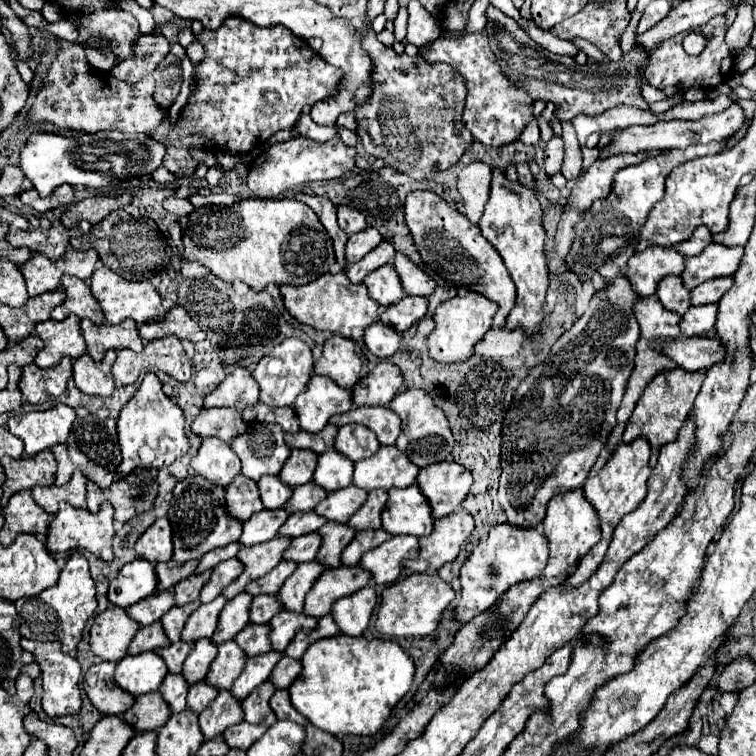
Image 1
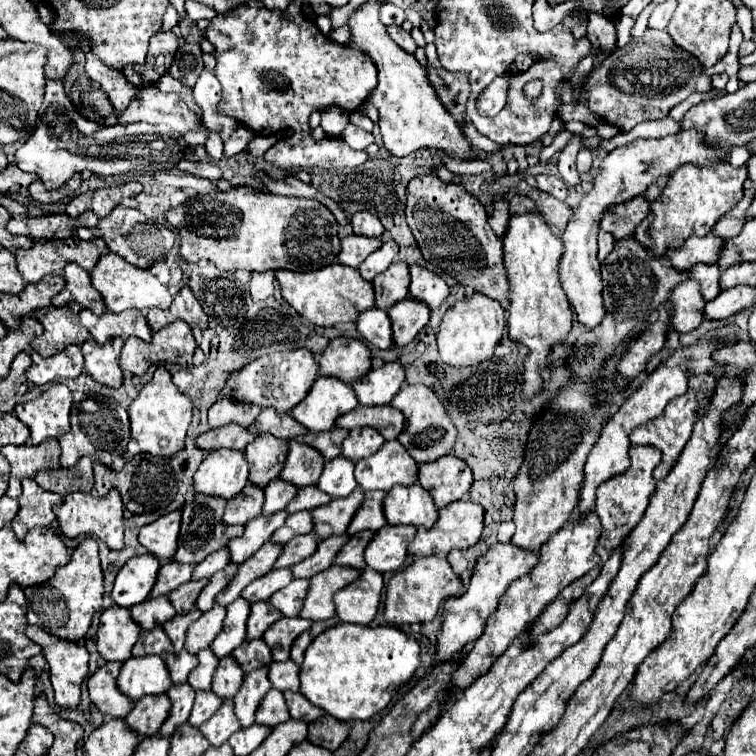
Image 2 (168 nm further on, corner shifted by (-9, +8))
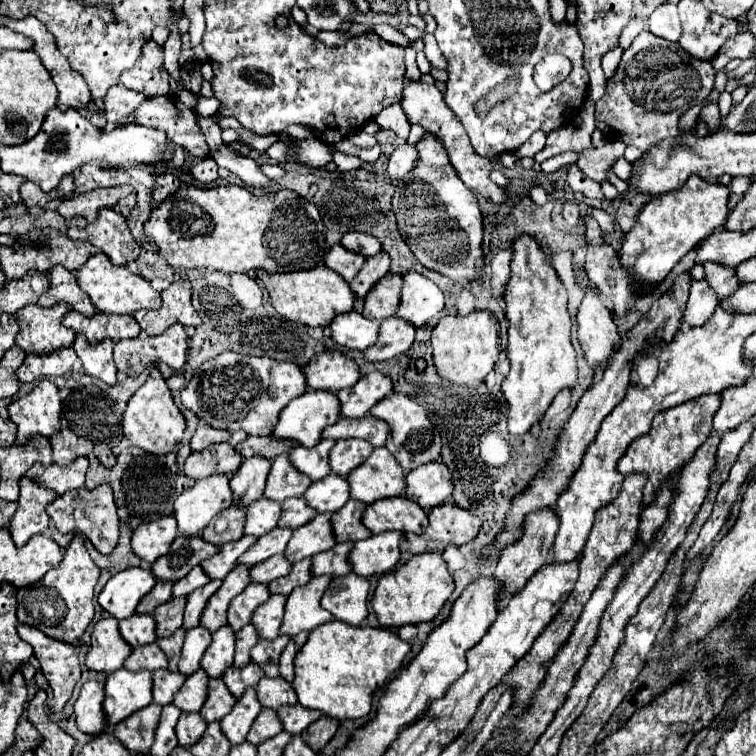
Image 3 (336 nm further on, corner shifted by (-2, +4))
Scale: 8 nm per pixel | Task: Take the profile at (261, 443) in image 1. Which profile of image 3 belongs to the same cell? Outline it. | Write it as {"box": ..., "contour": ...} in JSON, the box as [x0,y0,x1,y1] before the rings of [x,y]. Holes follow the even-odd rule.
{"box":[230,454,270,506],"contour":[[[256,454],[254,458],[246,458],[230,480],[234,500],[238,504],[244,504],[244,506],[258,500],[264,492],[268,472],[270,472],[270,460],[268,458],[262,458],[260,454]]]}

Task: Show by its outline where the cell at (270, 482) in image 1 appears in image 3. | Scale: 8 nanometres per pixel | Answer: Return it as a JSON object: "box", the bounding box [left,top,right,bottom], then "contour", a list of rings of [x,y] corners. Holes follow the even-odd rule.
{"box":[244,496,280,536],"contour":[[[262,496],[258,502],[252,502],[248,506],[244,532],[252,536],[262,536],[278,524],[278,518],[280,518],[280,504],[270,502],[270,498]]]}

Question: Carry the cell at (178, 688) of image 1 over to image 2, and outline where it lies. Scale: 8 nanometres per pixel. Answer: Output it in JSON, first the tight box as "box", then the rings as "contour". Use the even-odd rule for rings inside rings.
{"box":[159,684,195,738],"contour":[[[187,684],[185,686],[171,686],[167,696],[171,698],[171,712],[169,712],[169,718],[163,722],[159,734],[163,738],[171,738],[175,728],[181,726],[183,722],[187,722],[189,714],[191,714],[191,708],[193,708],[193,698],[195,698],[195,692],[193,688],[189,688]]]}

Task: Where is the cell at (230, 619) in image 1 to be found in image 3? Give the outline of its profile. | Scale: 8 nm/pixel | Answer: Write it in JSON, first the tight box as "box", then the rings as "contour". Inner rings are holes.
{"box":[202,624,234,678],"contour":[[[226,624],[212,632],[212,644],[206,648],[202,668],[210,678],[216,678],[224,674],[224,670],[232,664],[232,660],[234,660],[234,630],[230,630],[230,624]]]}

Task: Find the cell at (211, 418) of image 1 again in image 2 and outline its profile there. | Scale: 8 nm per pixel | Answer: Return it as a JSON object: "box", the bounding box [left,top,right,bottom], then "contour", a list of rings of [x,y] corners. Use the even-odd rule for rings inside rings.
{"box":[195,426,255,452],"contour":[[[225,426],[221,430],[209,430],[201,434],[195,440],[195,446],[199,450],[217,450],[217,448],[229,448],[243,452],[247,444],[251,444],[255,438],[249,434],[249,430],[241,430],[241,426]]]}

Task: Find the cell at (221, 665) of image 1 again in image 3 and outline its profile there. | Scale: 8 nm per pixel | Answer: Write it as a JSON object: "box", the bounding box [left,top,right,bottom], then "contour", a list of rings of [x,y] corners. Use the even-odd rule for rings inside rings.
{"box":[200,678,236,722],"contour":[[[222,678],[210,680],[210,690],[208,690],[208,700],[202,706],[200,714],[204,716],[206,722],[216,722],[222,720],[234,706],[236,696],[226,688]]]}

